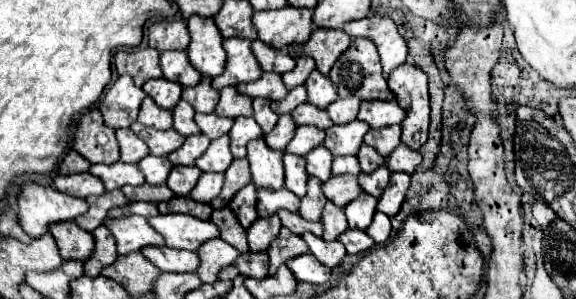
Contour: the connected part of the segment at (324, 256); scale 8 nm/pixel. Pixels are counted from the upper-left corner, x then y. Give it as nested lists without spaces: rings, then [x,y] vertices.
[[[312,232],[302,234],[302,238],[306,240],[310,252],[312,252],[324,266],[328,266],[328,268],[338,266],[338,264],[342,262],[342,258],[346,256],[346,248],[344,248],[344,244],[340,244],[338,240],[334,240],[334,242],[324,242],[322,238],[314,236]]]

